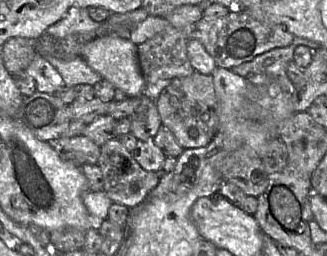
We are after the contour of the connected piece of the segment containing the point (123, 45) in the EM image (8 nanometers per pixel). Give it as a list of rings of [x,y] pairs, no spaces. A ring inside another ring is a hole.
[[[96,37],[83,44],[80,57],[126,97],[144,95],[146,81],[139,66],[137,45],[130,39]]]

